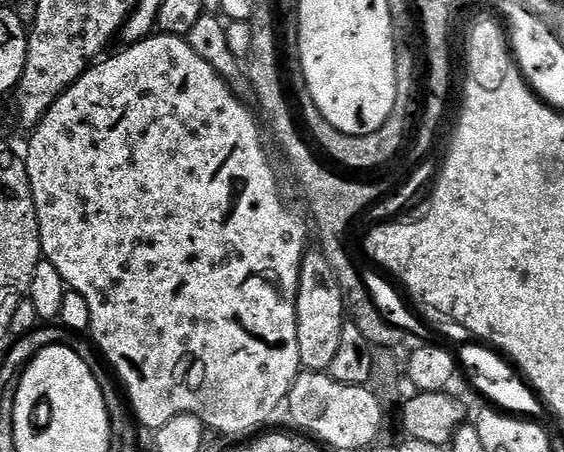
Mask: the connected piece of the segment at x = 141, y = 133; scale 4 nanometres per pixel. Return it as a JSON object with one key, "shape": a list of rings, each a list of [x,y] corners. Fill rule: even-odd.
{"shape":[[[156,32],[123,49],[112,58],[96,61],[47,109],[38,126],[30,131],[31,143],[27,146],[25,161],[39,221],[39,248],[46,262],[61,272],[68,287],[80,293],[89,304],[89,334],[95,337],[108,364],[119,373],[127,389],[127,398],[135,409],[135,418],[141,425],[156,432],[177,415],[192,414],[204,427],[211,429],[212,426],[216,435],[247,436],[263,428],[258,426],[265,425],[274,416],[275,409],[286,403],[287,394],[301,372],[297,348],[297,292],[299,269],[309,249],[308,223],[305,218],[303,223],[302,216],[283,199],[279,174],[267,155],[267,146],[263,143],[265,130],[256,111],[254,114],[239,99],[242,97],[232,85],[197,56],[186,37]]]}

